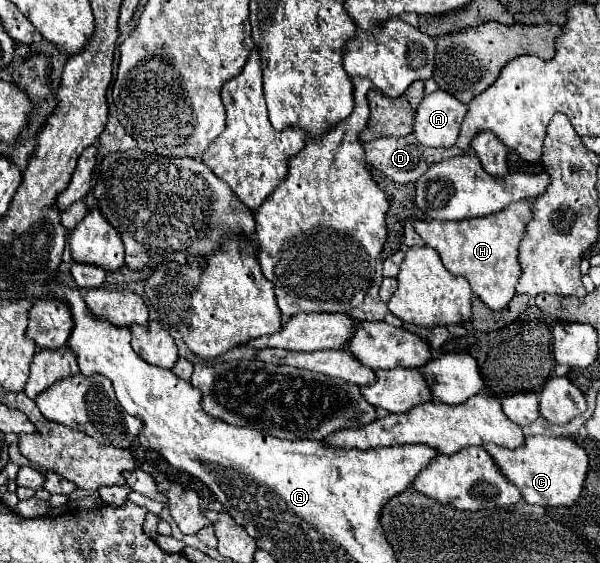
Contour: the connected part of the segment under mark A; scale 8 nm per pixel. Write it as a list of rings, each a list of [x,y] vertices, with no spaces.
[[[438,90],[424,96],[414,116],[414,136],[422,146],[450,148],[454,146],[460,122],[466,116],[466,106],[454,96]]]

